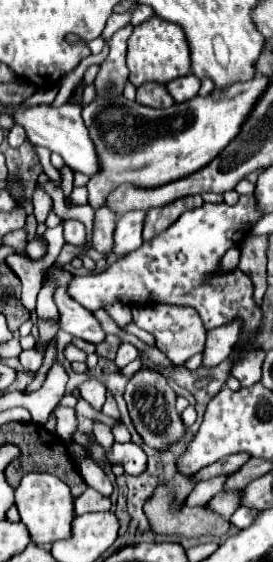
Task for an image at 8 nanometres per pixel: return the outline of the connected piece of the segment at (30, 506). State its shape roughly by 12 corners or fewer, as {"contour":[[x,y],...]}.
{"contour":[[26,474],[16,508],[40,546],[70,536],[74,498],[52,474]]}

